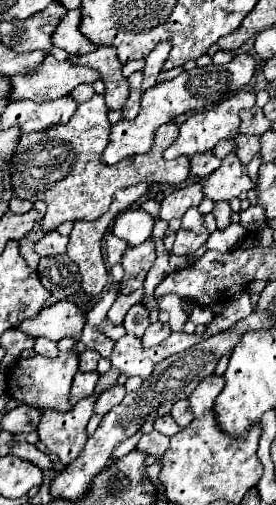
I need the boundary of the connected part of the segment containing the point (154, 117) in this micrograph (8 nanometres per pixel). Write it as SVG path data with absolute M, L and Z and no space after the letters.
M235 55L229 63L225 65L207 65L207 67L195 67L191 71L183 71L181 75L177 75L171 81L163 81L157 83L155 87L147 89L141 97L141 113L135 119L121 119L119 123L115 123L111 127L111 137L109 137L109 145L105 147L101 161L105 165L113 165L125 157L137 155L137 153L147 153L153 145L155 139L155 131L163 125L173 121L175 117L183 115L185 111L201 111L205 107L217 105L219 101L225 101L231 93L239 87L243 87L245 83L249 83L249 79L253 77L253 69L255 69L255 61L251 55Z

